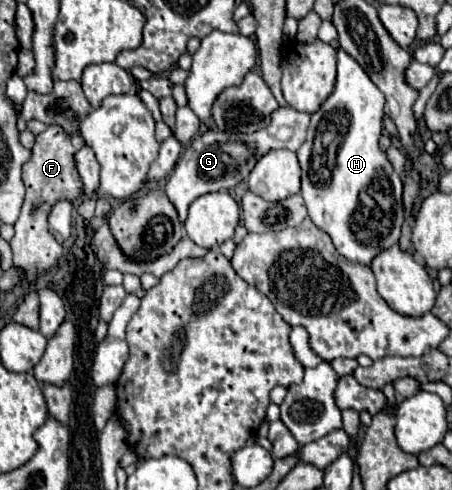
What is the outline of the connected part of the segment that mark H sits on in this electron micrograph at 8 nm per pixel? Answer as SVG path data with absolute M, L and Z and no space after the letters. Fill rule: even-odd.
M343 48L337 50L337 80L335 88L329 98L319 106L317 112L311 116L311 124L307 130L305 144L297 150L299 164L301 164L301 196L309 208L309 218L315 226L325 230L337 252L343 254L347 260L369 264L377 252L393 246L399 242L401 224L395 224L395 206L397 216L403 218L403 180L393 170L393 164L387 158L387 152L379 148L379 138L383 132L383 92L373 84L367 72L351 58ZM331 174L325 186L317 184L315 176Z

